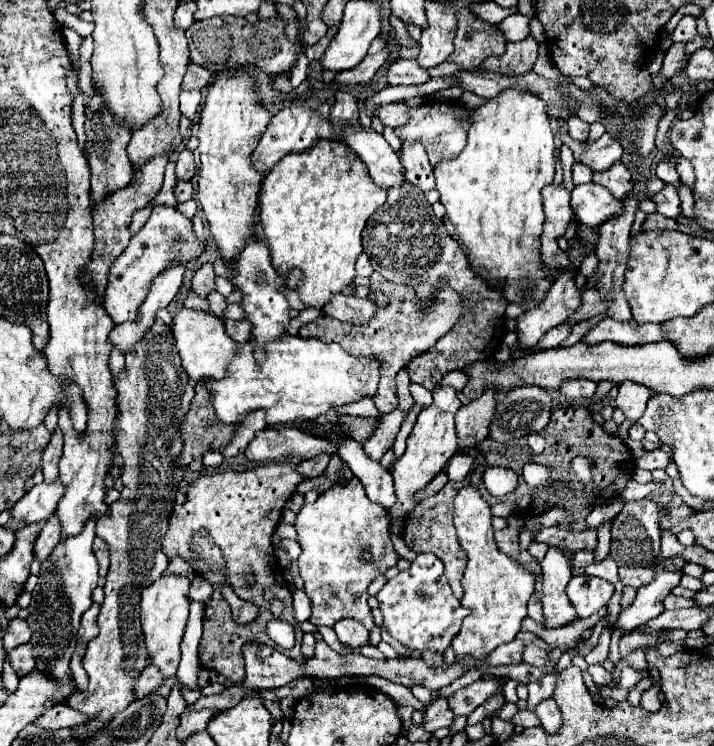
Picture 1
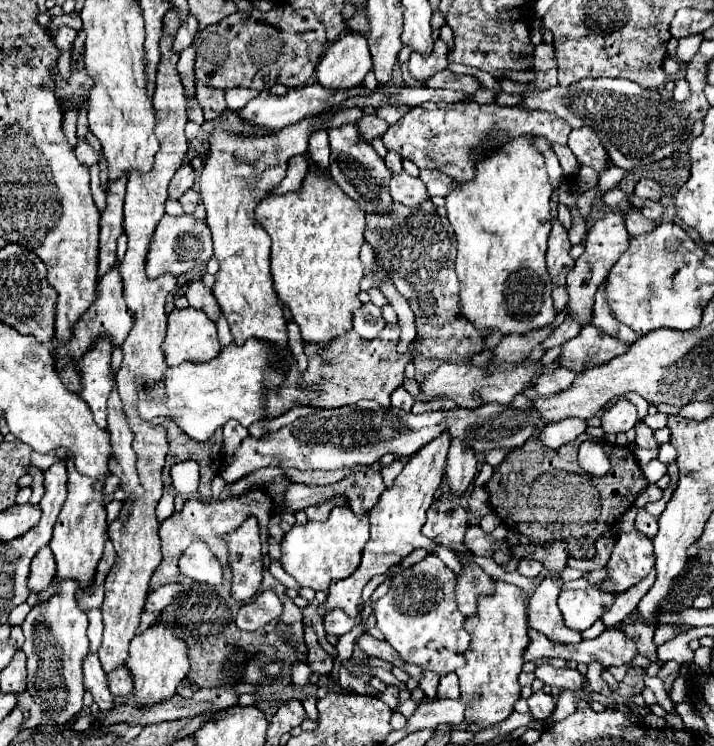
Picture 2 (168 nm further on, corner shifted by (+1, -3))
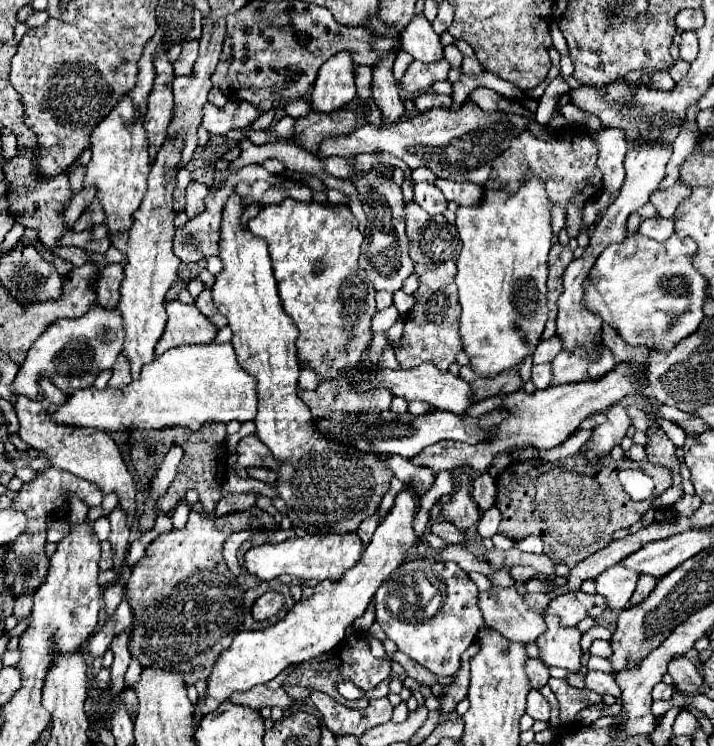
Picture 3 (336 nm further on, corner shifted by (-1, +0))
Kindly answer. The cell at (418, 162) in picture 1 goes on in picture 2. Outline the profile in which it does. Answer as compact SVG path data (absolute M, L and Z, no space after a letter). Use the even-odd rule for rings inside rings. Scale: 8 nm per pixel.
M432 168L420 170L420 180L426 184L428 196L444 196L452 188L452 180L446 174Z

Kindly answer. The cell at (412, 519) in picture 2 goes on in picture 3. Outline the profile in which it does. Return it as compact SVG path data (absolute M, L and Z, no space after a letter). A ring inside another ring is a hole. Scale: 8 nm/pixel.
M408 485L408 489L396 497L396 505L374 531L374 537L366 547L362 559L340 577L340 587L338 581L322 581L314 587L310 599L300 599L276 625L270 625L262 631L242 631L236 635L232 647L218 655L212 673L206 679L206 695L194 705L196 721L200 721L208 713L214 713L222 705L222 701L230 699L234 691L250 691L254 685L266 685L286 667L310 661L330 651L344 639L346 629L354 623L356 617L366 611L378 587L388 580L398 565L402 565L408 549L416 545L416 535L412 529L416 505L412 495L414 489Z

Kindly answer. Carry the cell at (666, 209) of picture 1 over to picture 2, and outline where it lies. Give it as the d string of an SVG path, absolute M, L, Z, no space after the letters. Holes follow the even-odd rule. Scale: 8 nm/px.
M646 200L644 202L644 208L642 208L642 214L648 218L648 220L660 220L662 214L664 214L664 206L656 200Z

